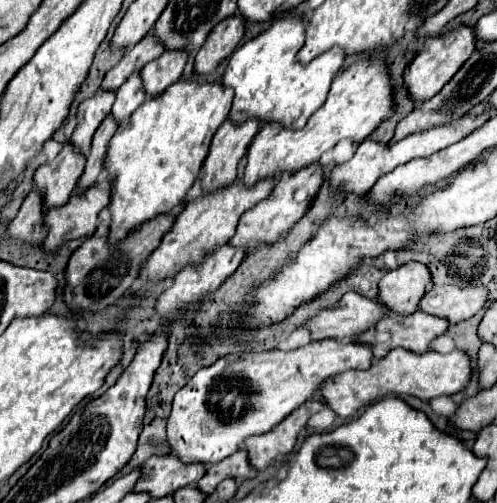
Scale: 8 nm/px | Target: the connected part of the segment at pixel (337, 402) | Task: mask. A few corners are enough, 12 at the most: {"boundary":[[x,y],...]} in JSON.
{"boundary":[[394,348],[368,370],[332,376],[318,394],[340,418],[376,398],[424,402],[468,384],[462,350]]}

